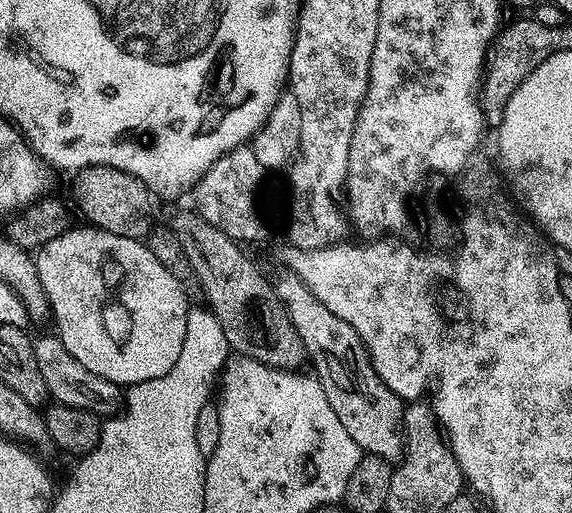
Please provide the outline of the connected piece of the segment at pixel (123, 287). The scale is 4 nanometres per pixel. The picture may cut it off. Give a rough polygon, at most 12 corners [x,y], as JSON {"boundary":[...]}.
{"boundary":[[73,226],[34,255],[62,345],[131,385],[174,369],[185,284]]}

